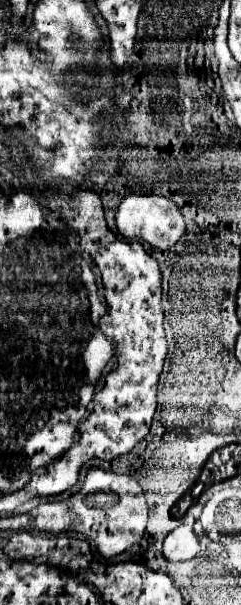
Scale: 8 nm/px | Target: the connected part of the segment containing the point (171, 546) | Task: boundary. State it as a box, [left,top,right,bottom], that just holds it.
[163,525,199,563]

